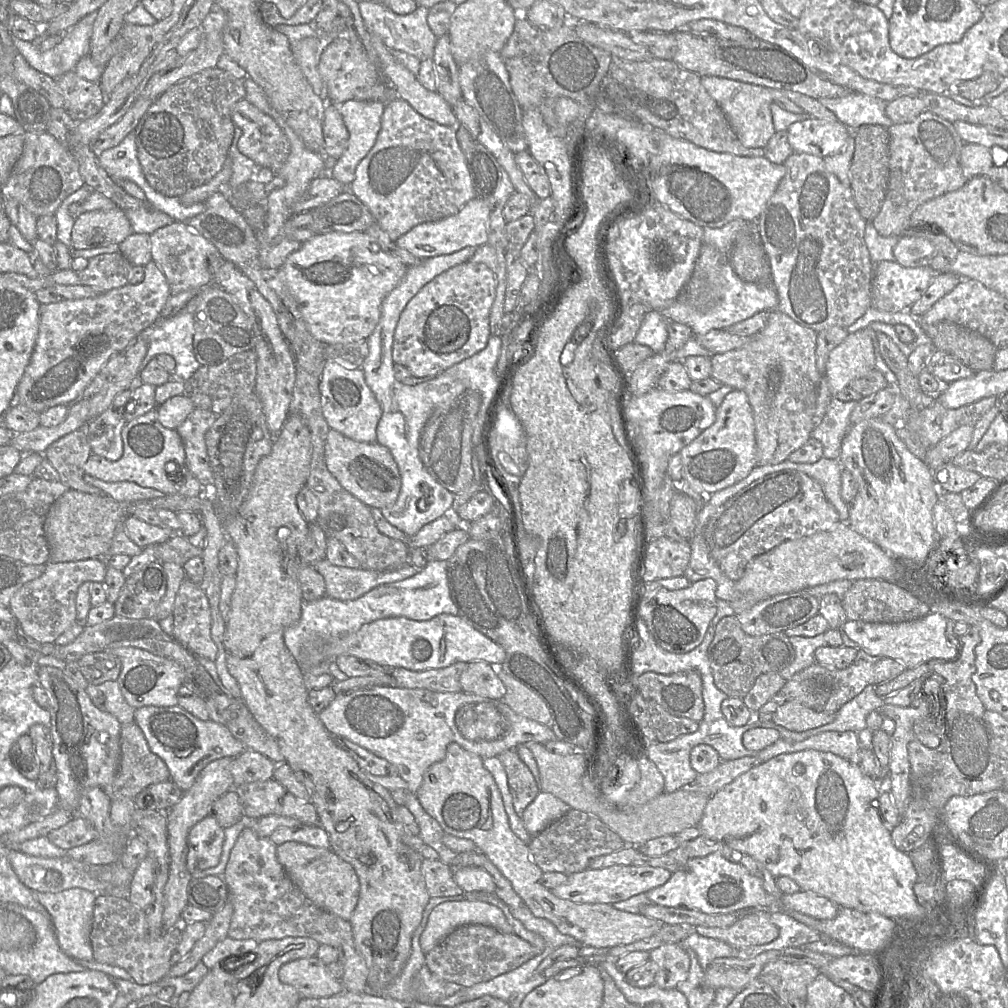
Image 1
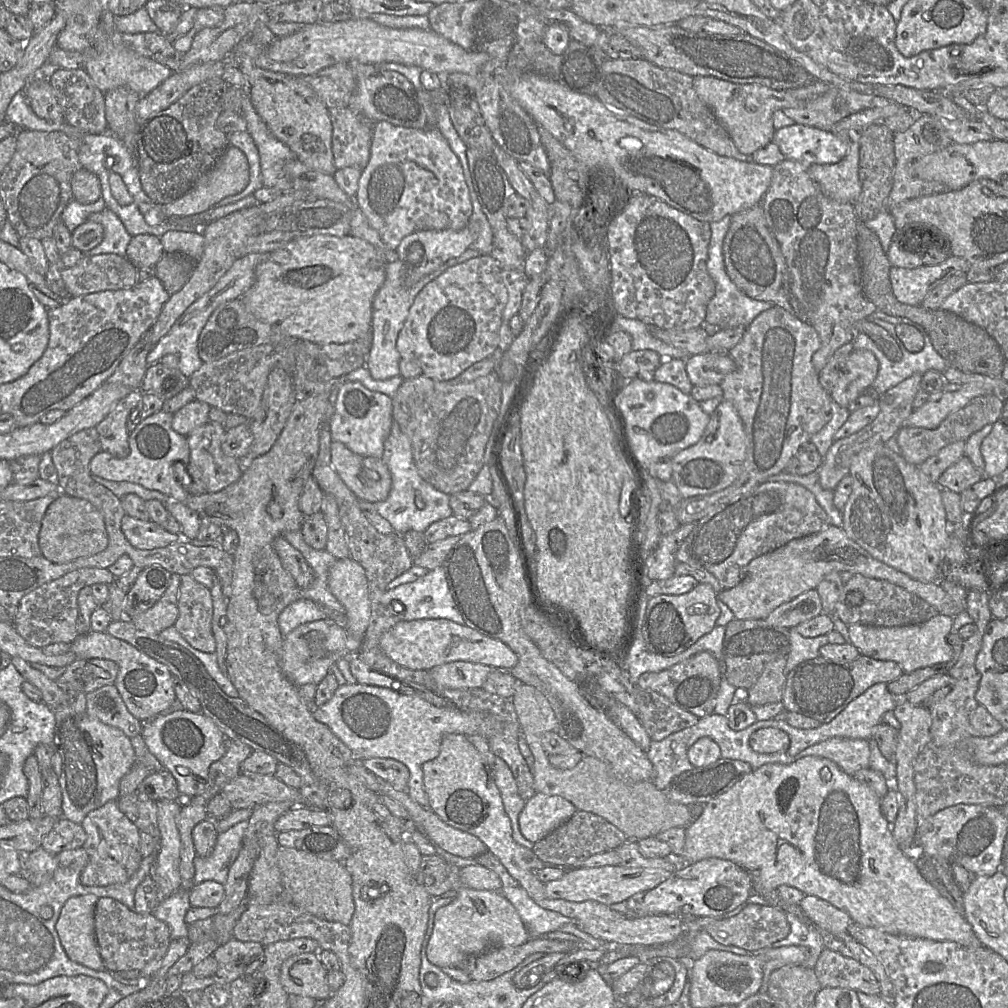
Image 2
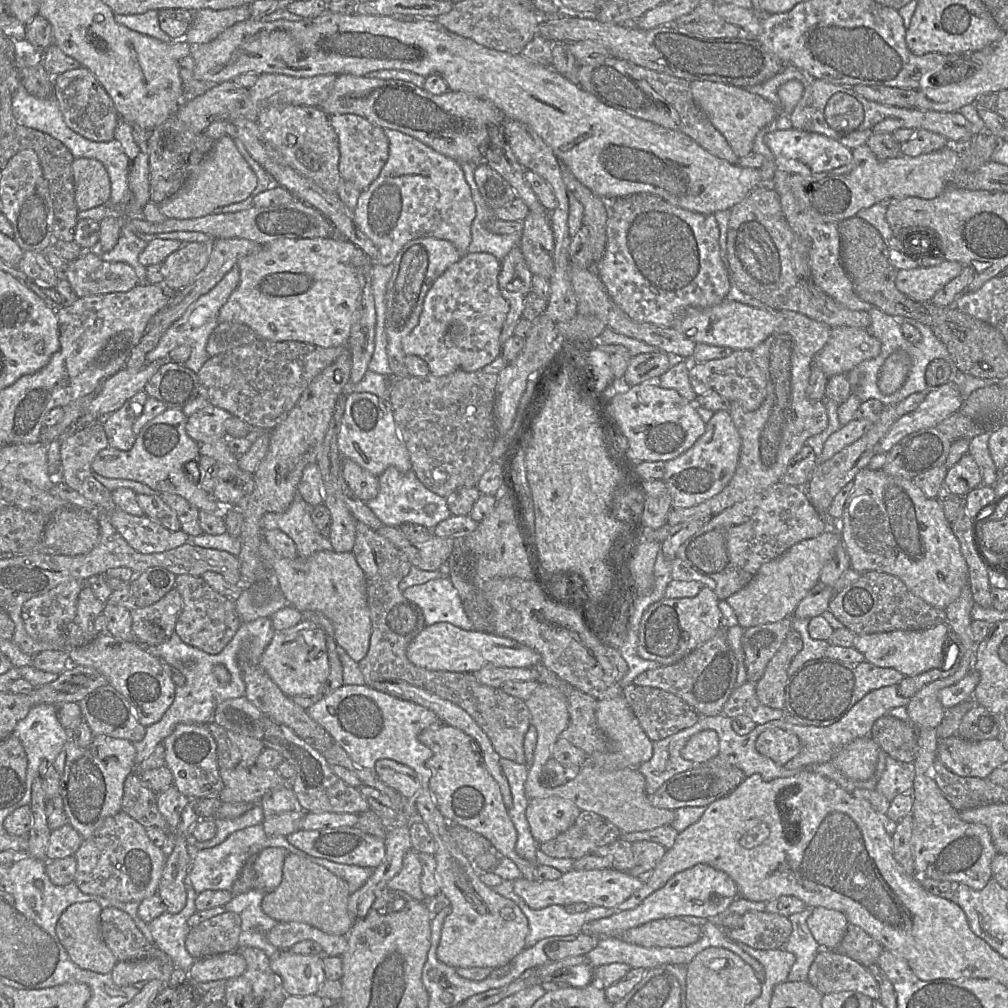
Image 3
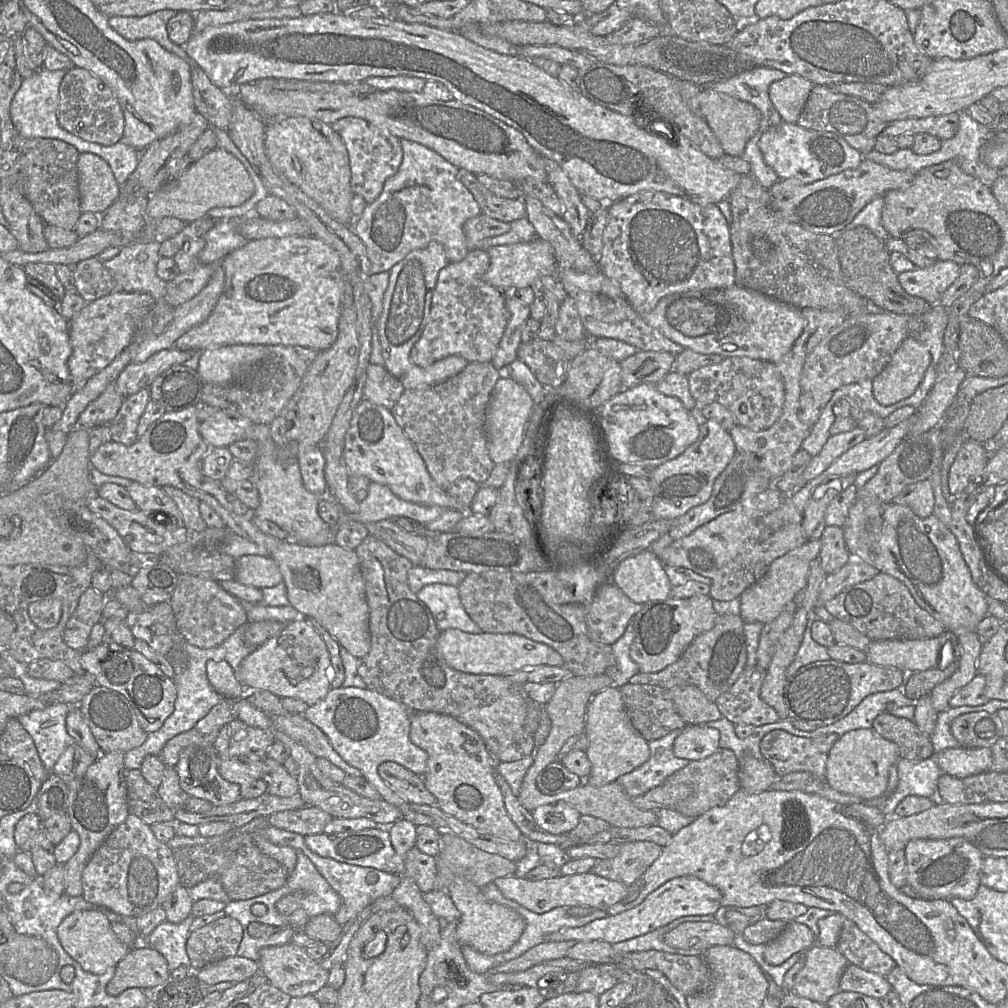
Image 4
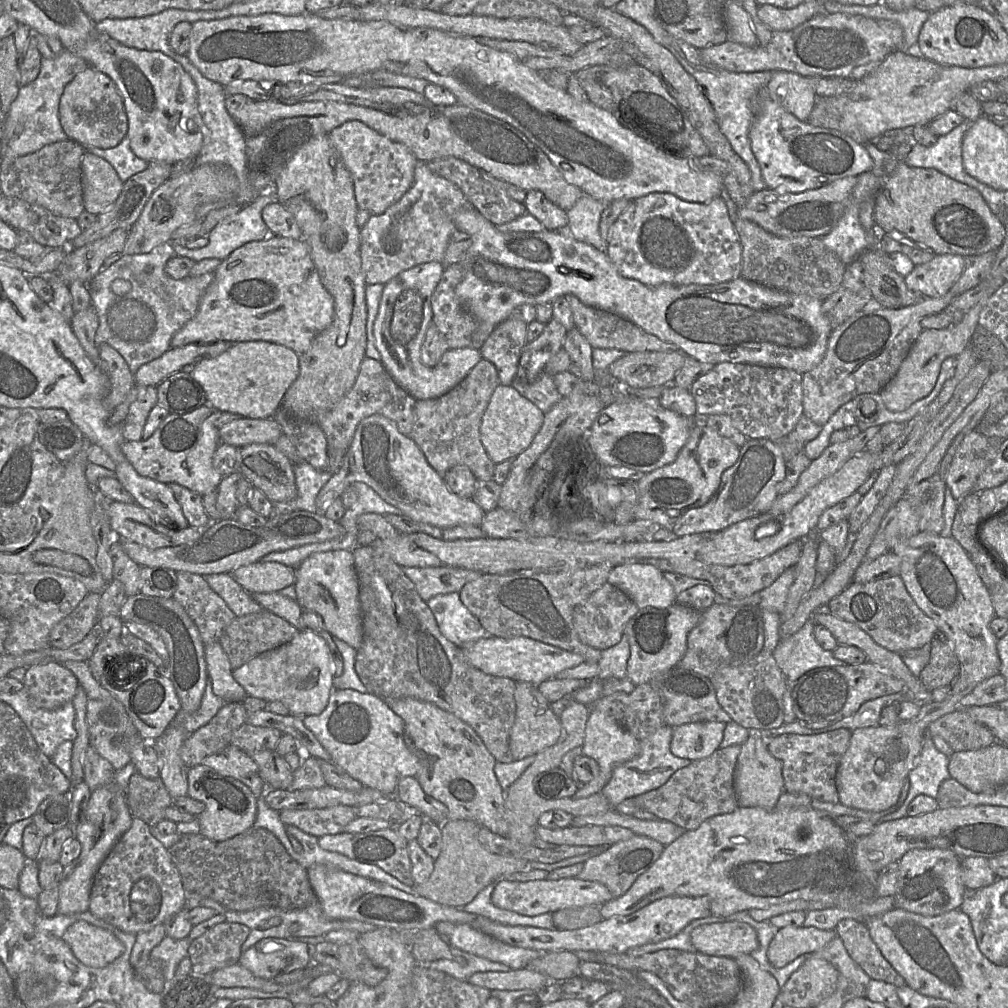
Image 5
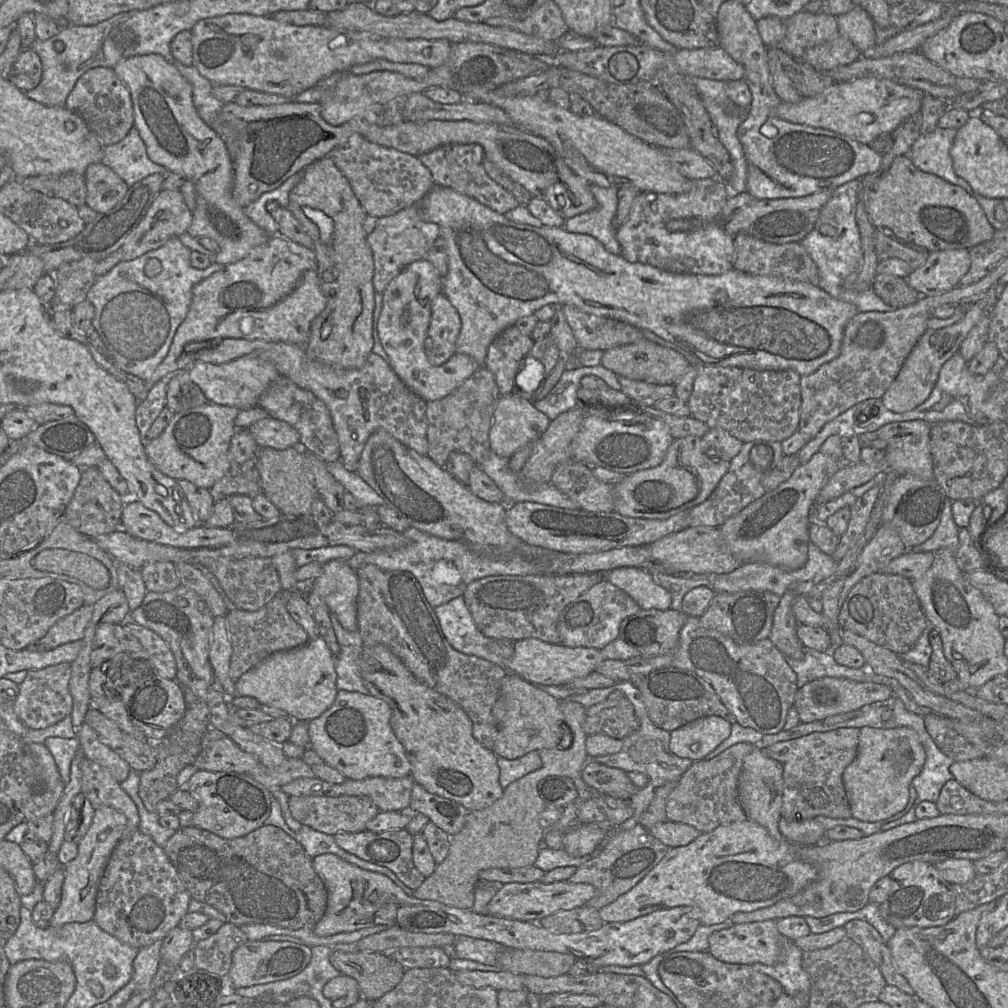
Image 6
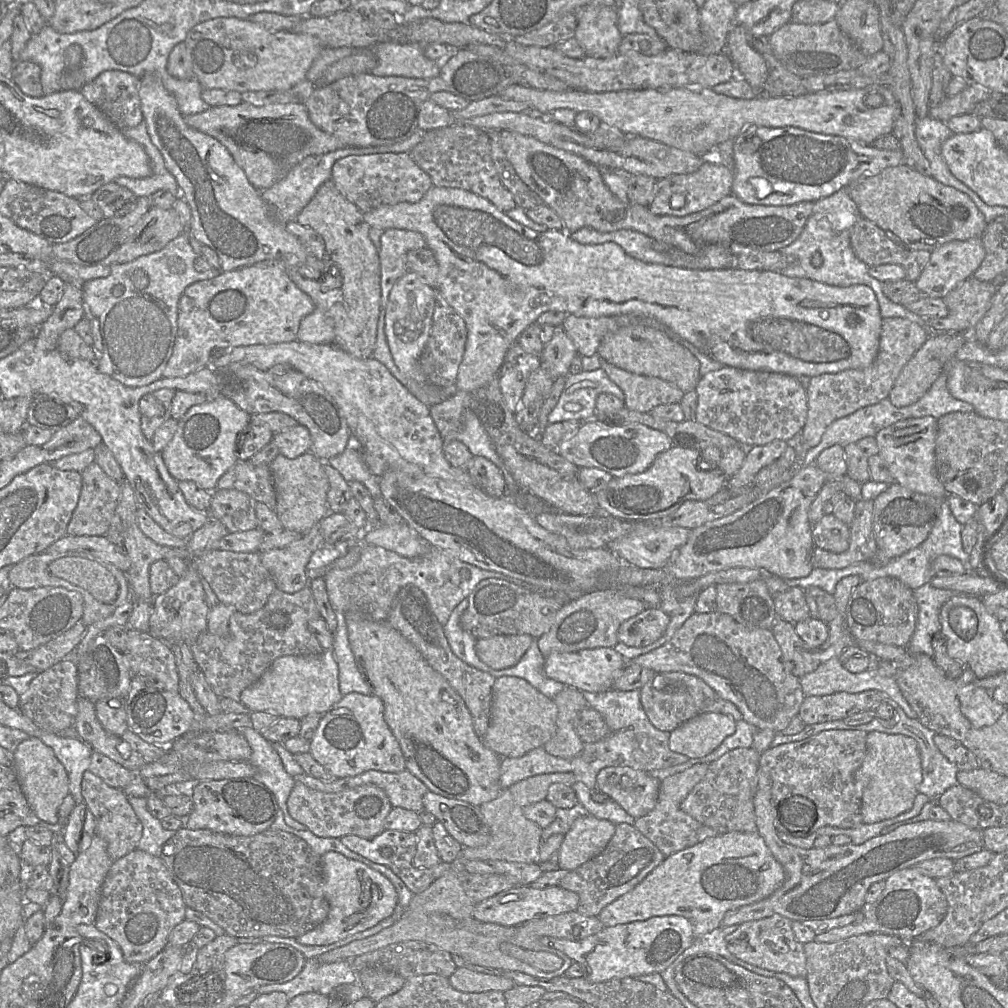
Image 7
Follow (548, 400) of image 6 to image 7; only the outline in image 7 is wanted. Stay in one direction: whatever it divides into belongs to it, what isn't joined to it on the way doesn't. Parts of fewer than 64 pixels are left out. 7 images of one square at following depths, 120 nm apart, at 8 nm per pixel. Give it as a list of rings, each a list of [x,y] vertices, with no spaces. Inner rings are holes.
[[[603,368],[594,371],[582,371],[579,374],[568,374],[564,390],[556,407],[548,415],[550,424],[563,421],[587,421],[595,417],[596,399],[601,393],[610,393],[624,402],[623,391],[609,379]]]

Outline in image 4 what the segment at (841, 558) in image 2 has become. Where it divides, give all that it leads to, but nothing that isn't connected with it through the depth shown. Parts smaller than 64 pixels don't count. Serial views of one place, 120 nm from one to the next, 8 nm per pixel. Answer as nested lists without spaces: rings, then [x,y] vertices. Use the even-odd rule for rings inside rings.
[[[820,539],[809,540],[774,560],[766,574],[739,596],[740,616],[743,621],[745,623],[761,622],[767,624],[775,620],[786,605],[805,589],[808,583],[810,563],[818,558],[820,551]]]

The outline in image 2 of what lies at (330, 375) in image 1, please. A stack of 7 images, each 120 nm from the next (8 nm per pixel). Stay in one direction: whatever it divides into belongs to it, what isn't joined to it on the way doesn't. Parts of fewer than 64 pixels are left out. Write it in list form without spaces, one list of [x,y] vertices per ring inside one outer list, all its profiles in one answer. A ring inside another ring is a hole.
[[[344,380],[338,382],[334,411],[328,424],[332,441],[343,443],[352,452],[360,456],[382,459],[384,442],[391,432],[392,423],[391,397],[371,391],[359,382]]]

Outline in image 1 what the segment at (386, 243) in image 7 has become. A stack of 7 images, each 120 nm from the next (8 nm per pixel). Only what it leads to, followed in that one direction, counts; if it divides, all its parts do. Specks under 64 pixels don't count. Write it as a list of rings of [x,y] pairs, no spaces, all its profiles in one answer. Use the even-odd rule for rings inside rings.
[[[400,97],[385,105],[376,143],[357,166],[355,179],[348,190],[369,208],[376,223],[390,239],[397,241],[419,224],[440,221],[458,213],[475,198],[476,192],[457,139],[457,127],[440,125],[423,117]]]

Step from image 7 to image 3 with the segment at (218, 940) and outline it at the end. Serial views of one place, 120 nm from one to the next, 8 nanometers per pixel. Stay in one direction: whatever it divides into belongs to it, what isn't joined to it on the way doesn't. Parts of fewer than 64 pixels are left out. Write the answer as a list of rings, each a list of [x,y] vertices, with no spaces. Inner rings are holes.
[[[230,911],[202,921],[190,928],[185,940],[187,951],[195,960],[235,951],[241,922],[240,916]]]

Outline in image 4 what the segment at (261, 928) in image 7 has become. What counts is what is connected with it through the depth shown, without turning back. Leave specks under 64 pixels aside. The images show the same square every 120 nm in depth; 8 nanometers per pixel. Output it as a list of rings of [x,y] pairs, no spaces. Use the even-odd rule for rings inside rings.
[[[238,833],[213,844],[179,848],[173,852],[179,882],[190,889],[206,879],[217,879],[230,900],[248,900],[283,887],[290,873],[274,858],[262,853],[250,833]]]

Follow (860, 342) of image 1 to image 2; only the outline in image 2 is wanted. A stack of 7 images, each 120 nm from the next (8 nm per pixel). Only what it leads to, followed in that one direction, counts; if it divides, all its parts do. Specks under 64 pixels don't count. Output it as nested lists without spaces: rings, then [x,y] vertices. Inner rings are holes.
[[[854,349],[847,358],[842,376],[830,392],[831,399],[848,408],[851,402],[872,387],[878,368],[878,360],[871,351]]]

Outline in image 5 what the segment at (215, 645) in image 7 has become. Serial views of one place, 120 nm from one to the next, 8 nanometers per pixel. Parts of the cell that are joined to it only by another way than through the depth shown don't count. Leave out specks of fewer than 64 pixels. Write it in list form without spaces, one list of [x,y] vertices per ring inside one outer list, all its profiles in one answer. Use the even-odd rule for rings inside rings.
[[[263,609],[258,613],[235,617],[223,631],[219,642],[229,659],[232,670],[235,670],[255,656],[289,642],[297,632],[298,630],[288,621]]]

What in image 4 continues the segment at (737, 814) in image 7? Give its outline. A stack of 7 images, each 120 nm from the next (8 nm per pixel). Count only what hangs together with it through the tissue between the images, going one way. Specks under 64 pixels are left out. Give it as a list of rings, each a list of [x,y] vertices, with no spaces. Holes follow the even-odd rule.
[[[719,747],[703,760],[690,761],[686,767],[675,772],[665,781],[671,785],[685,784],[690,788],[690,795],[686,799],[668,809],[696,819],[709,809],[726,804],[740,789],[737,757],[732,750]]]

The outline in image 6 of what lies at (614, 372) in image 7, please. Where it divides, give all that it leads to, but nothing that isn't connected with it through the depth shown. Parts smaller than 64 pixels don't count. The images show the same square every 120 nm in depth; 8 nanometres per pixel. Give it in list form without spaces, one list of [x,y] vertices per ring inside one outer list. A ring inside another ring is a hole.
[[[617,375],[617,380],[625,395],[644,406],[653,406],[657,401],[675,395],[673,384],[654,384],[631,380],[621,375]]]

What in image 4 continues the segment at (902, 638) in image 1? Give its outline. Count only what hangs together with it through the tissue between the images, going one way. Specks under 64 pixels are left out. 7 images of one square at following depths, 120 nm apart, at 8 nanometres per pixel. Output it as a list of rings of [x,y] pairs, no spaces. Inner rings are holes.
[[[939,638],[871,641],[866,661],[914,673],[932,669],[940,661]]]

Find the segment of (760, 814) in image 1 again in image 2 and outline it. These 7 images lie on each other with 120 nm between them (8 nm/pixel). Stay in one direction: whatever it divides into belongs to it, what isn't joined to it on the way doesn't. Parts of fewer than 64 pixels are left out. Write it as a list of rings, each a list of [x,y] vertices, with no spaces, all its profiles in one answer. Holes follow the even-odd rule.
[[[806,756],[790,764],[765,764],[733,785],[727,792],[705,804],[699,818],[693,820],[685,832],[685,844],[682,855],[675,858],[679,865],[693,864],[708,858],[731,861],[752,875],[753,892],[769,896],[781,885],[795,887],[805,895],[821,898],[840,910],[847,912],[856,924],[874,927],[881,931],[939,941],[953,941],[966,948],[978,948],[982,945],[971,925],[951,902],[943,897],[918,871],[914,860],[897,845],[892,834],[892,826],[882,812],[881,799],[865,784],[842,771],[833,761],[818,756]]]

